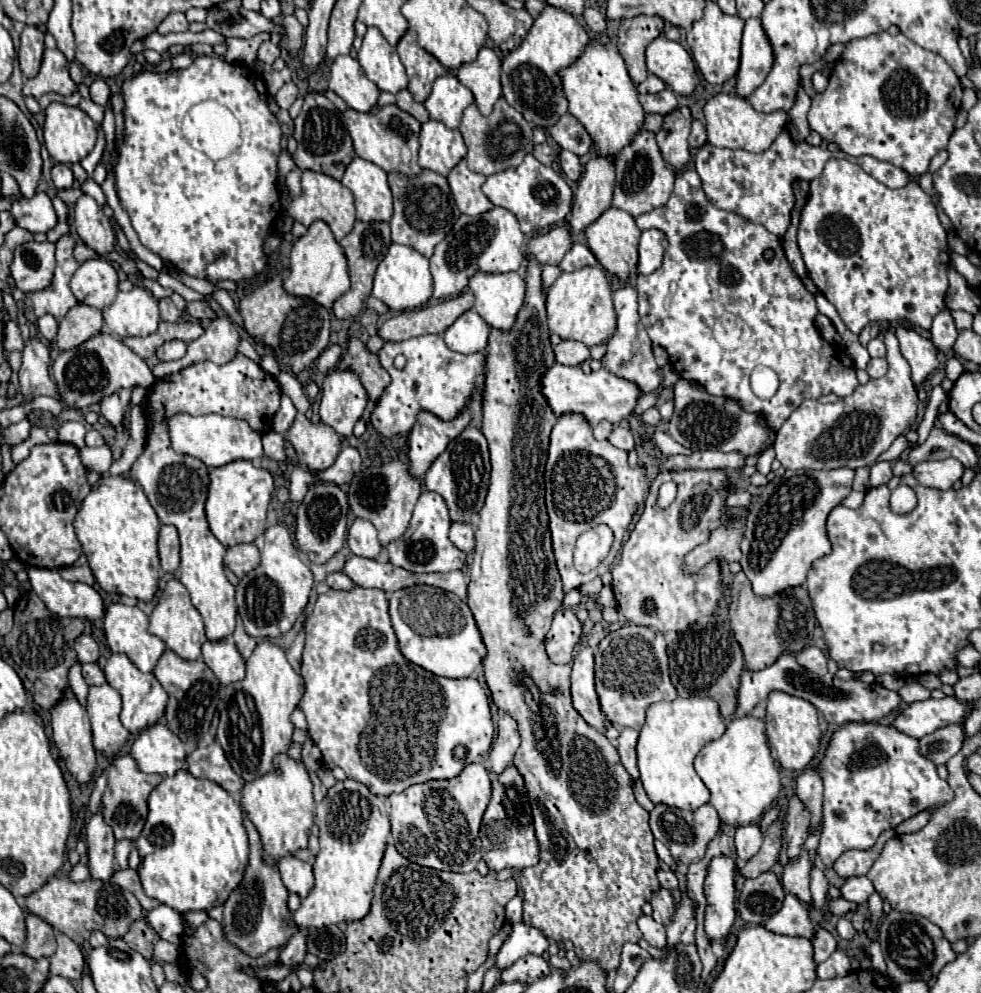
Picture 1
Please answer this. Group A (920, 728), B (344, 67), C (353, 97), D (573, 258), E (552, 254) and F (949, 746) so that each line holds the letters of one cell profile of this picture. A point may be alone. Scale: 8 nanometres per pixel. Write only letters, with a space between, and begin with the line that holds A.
A
B C
D
E
F

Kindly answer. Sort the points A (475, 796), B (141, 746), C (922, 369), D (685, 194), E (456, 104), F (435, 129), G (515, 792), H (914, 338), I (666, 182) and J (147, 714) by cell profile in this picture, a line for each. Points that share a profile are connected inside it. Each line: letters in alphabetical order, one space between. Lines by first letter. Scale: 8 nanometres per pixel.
A
B
C H
D
E
F
G
I
J

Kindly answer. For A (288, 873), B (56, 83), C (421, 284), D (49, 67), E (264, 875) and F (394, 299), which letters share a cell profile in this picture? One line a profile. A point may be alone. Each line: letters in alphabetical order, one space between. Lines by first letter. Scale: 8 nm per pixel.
A
B D
C F
E

